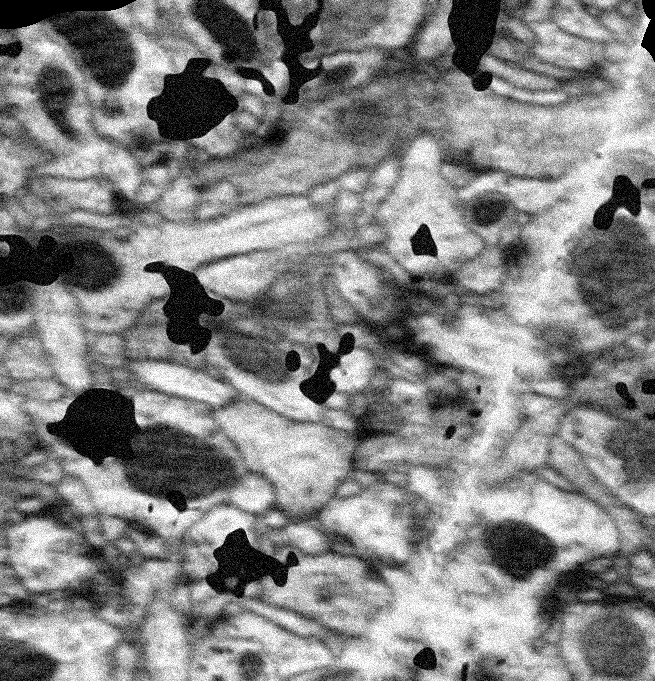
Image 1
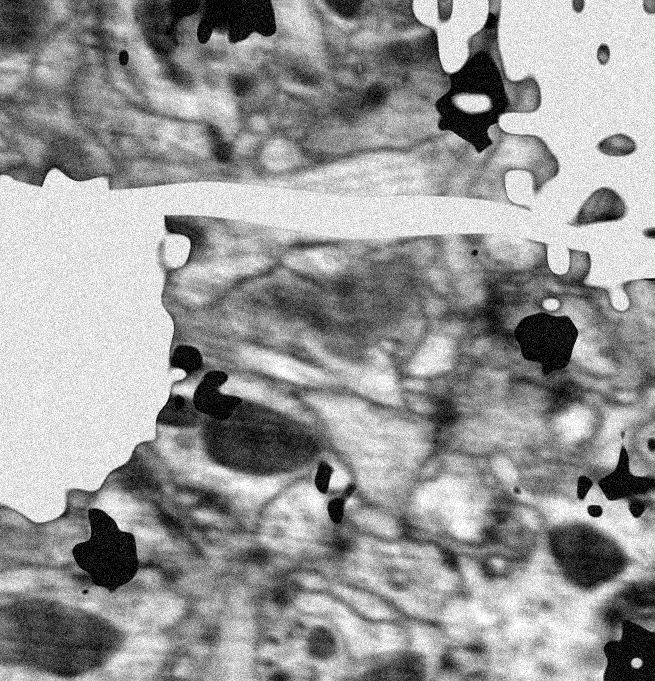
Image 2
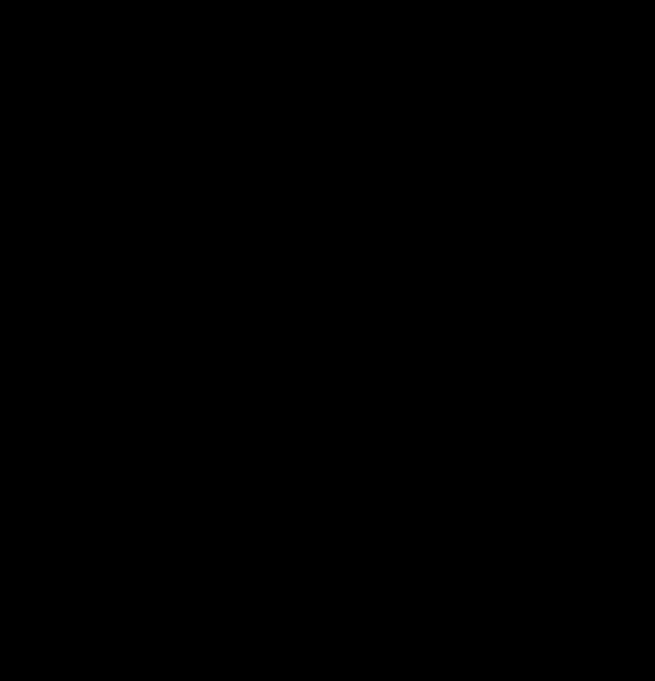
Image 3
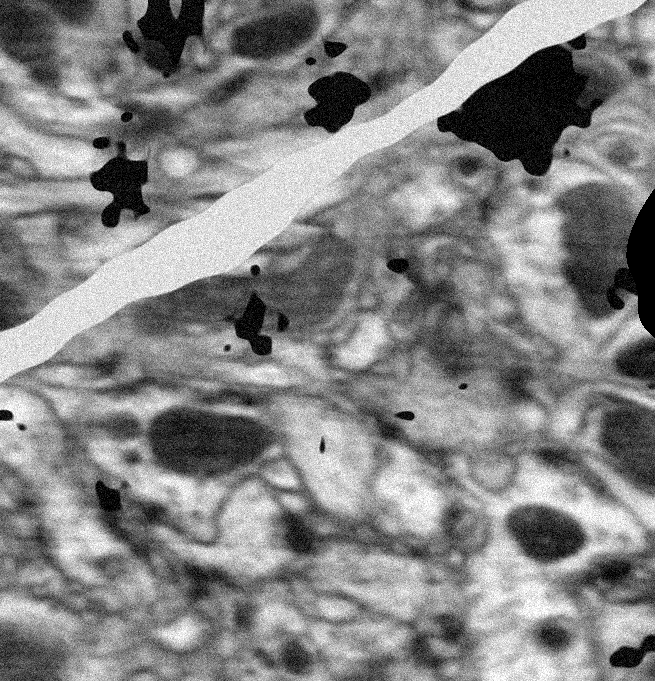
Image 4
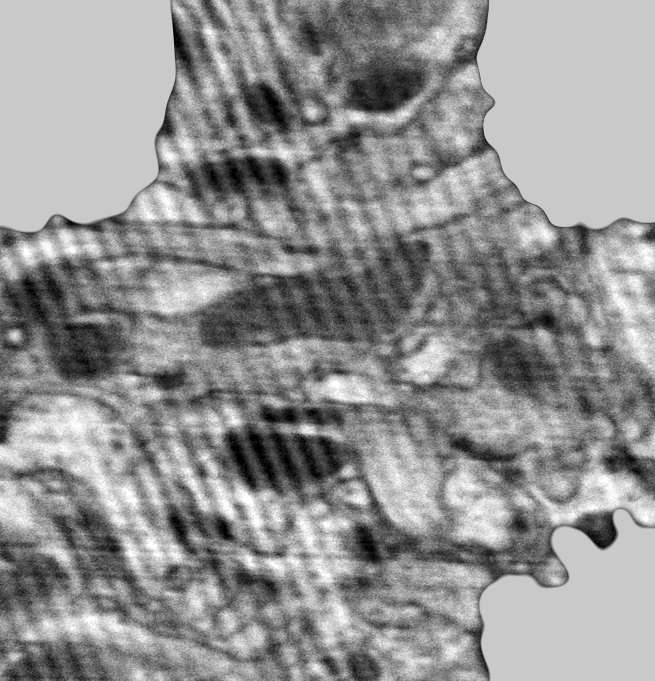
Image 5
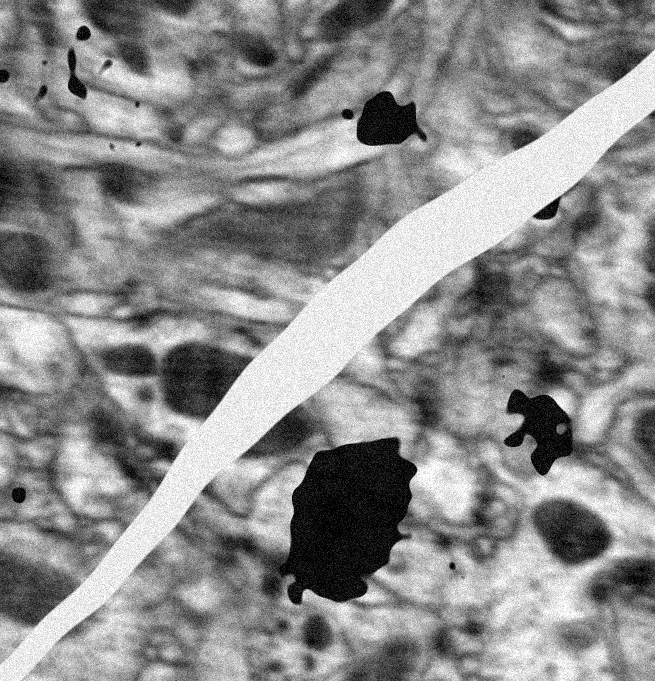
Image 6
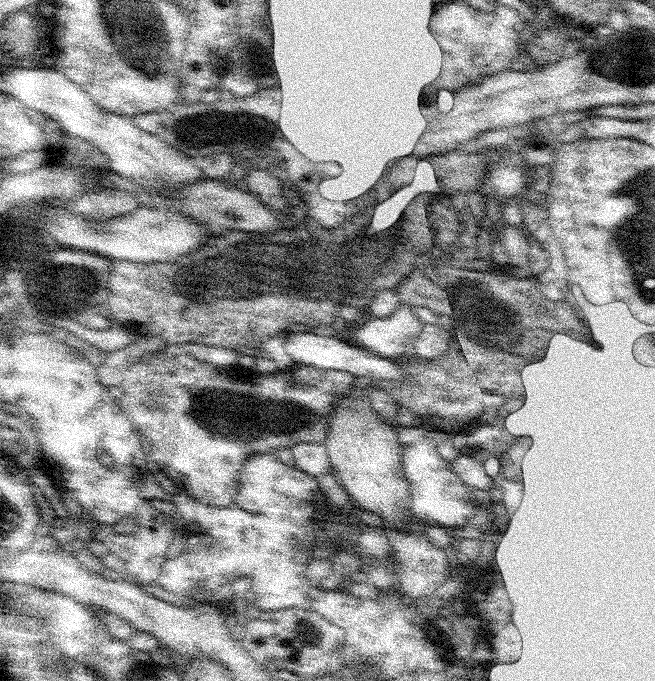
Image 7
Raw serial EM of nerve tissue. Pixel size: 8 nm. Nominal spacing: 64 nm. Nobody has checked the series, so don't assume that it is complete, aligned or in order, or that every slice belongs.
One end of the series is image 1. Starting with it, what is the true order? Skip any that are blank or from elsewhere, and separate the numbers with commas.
1, 2, 6, 4, 5, 7

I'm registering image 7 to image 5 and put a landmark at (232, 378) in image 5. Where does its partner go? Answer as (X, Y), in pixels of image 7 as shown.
(200, 331)

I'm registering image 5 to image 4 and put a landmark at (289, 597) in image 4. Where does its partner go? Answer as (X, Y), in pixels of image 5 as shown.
(354, 603)

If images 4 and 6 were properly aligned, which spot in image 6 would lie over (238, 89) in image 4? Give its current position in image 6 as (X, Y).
(320, 77)

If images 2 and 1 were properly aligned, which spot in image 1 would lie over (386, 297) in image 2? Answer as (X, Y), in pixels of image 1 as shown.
(298, 306)

